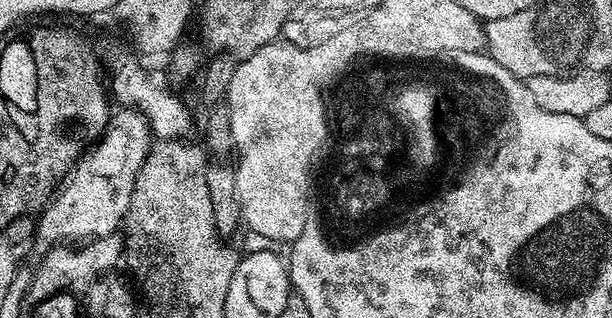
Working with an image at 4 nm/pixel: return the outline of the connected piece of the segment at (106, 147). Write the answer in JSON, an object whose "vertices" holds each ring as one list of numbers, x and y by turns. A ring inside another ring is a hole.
{"vertices":[[120,110,108,121,103,136,80,156,76,167,64,177,55,196,36,221,37,241,52,246,57,242,87,242,97,236,113,235,123,225,138,170,154,143,148,119,135,110]]}

